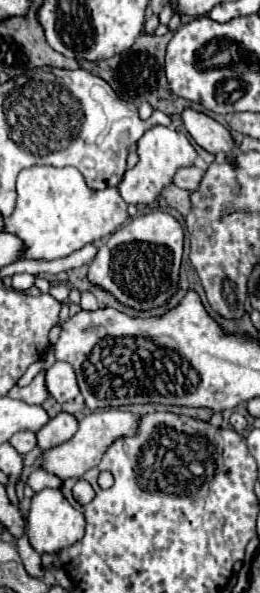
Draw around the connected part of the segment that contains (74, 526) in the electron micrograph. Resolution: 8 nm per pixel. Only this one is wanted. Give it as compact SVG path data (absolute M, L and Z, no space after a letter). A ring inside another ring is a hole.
M43 489L33 495L31 499L31 511L27 521L27 535L29 543L37 553L59 553L67 545L73 545L79 541L85 533L85 517L81 511L77 511L59 489Z

